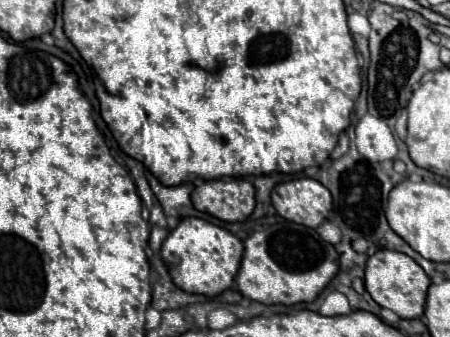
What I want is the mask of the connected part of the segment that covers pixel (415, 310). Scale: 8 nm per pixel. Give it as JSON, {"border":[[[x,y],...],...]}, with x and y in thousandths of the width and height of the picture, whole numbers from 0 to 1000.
{"border":[[[844,739],[836,745],[818,780],[813,780],[813,822],[809,822],[813,858],[827,875],[827,887],[867,923],[876,923],[893,947],[920,947],[942,935],[947,905],[947,864],[956,852],[956,822],[942,810],[942,798],[902,751],[889,745],[862,745]]]}

